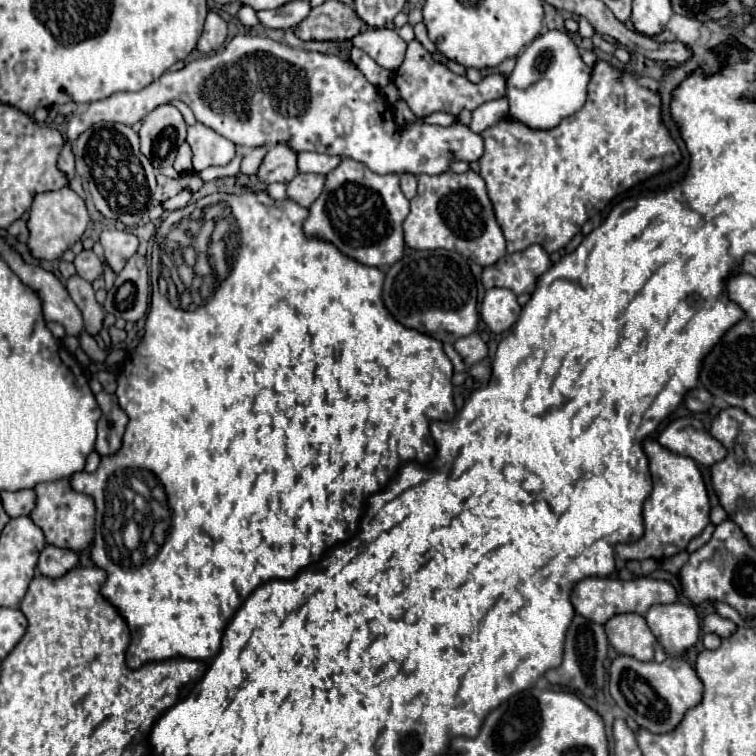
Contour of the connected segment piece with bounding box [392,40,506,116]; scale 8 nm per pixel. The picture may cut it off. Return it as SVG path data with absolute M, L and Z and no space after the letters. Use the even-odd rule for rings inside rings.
M412 40L408 44L406 58L404 58L402 66L396 70L392 80L400 88L400 98L410 106L410 110L416 116L426 116L432 112L450 112L450 114L458 116L458 112L462 108L474 110L488 100L498 100L498 98L506 96L506 76L502 72L490 74L480 84L472 84L472 82L468 82L468 78L458 76L458 74L450 72L444 64L436 62L432 58L432 54L418 40Z

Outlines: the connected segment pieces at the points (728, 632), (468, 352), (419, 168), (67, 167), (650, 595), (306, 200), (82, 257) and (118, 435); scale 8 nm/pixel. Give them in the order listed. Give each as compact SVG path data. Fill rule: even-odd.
M708 614L704 618L704 624L702 624L702 632L712 632L712 634L718 634L720 638L730 638L734 632L736 632L736 624L732 620L726 620L726 618L720 618L718 614Z
M470 334L466 338L458 338L454 348L458 350L458 354L464 358L464 362L468 366L474 366L474 364L482 362L488 356L488 346L484 344L484 340L478 334Z
M250 34L234 36L224 46L224 50L218 50L212 56L192 60L182 70L164 72L158 80L154 80L150 86L138 92L118 92L104 100L92 102L86 112L70 118L68 140L76 140L86 128L96 124L98 120L114 120L132 126L140 122L156 106L166 104L174 98L182 100L194 112L198 122L216 130L234 144L254 148L262 144L288 142L290 146L294 146L296 152L310 150L310 152L354 158L358 162L364 162L370 170L378 174L392 174L392 172L396 174L412 172L416 176L424 172L440 174L450 168L450 154L454 154L456 160L472 162L478 160L484 150L482 138L464 124L454 124L448 128L430 124L412 124L406 128L398 126L398 122L392 116L392 110L388 108L378 88L374 88L354 64L344 62L338 56L326 56L322 52L306 52L286 46L282 42L274 42L270 38Z
M64 144L60 158L58 158L58 168L68 174L68 178L74 176L74 154L72 154L72 144Z
M584 578L572 590L572 604L578 614L590 618L598 624L604 624L614 614L622 612L636 612L646 614L654 604L672 604L676 602L678 592L670 582L656 580L656 578L636 578L636 580L620 580L620 578Z
M298 174L288 184L288 198L308 208L324 190L324 182L326 182L326 176L322 174Z
M82 250L76 256L74 266L76 266L78 276L82 276L88 282L94 282L96 278L102 276L102 262L98 260L98 256L92 250Z
M100 392L96 398L98 406L102 408L102 418L98 420L98 440L94 450L100 456L110 456L118 452L122 446L122 436L128 424L128 416L118 402L110 402L110 396L106 392Z

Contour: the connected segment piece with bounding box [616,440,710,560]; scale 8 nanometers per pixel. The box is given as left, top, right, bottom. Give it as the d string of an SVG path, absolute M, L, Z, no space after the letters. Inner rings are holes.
M644 440L644 452L650 460L650 474L654 490L644 502L644 536L632 544L618 544L616 554L622 560L664 560L678 552L684 552L688 542L696 538L710 522L710 502L704 486L704 478L696 462L688 456L680 456L664 448L656 440Z

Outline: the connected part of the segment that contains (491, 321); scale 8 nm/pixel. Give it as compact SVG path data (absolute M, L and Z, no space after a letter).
M490 288L482 300L482 320L488 324L492 332L506 332L514 326L520 316L520 304L516 302L516 294L506 288Z

